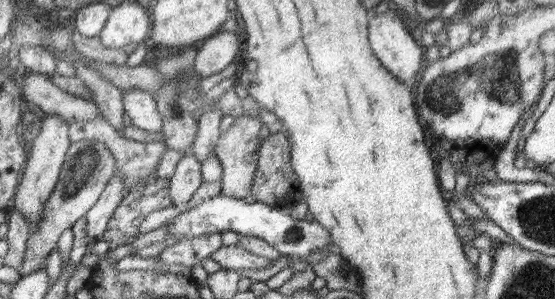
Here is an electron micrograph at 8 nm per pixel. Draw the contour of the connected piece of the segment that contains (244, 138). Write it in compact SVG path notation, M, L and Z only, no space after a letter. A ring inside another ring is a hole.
M243 114L232 118L232 124L223 130L215 146L215 153L220 161L223 177L221 179L223 195L244 199L247 203L255 203L251 188L254 182L254 175L258 166L258 149L263 143L261 133L263 122L251 114Z

